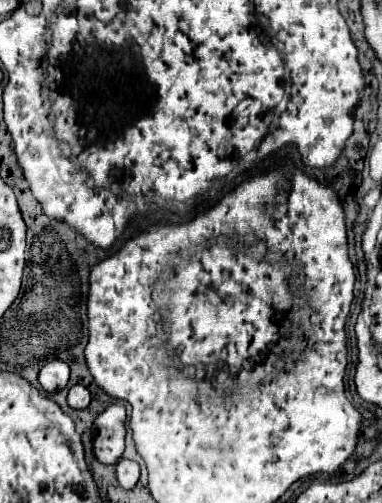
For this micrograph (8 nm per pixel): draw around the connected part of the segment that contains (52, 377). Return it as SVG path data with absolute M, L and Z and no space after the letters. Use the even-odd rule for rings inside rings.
M54 359L42 367L38 379L40 379L40 385L46 393L54 393L54 391L66 387L68 375L70 375L70 367L64 361Z

